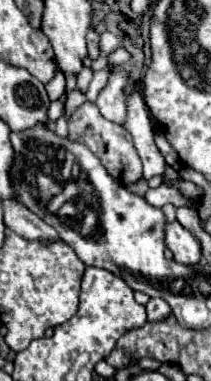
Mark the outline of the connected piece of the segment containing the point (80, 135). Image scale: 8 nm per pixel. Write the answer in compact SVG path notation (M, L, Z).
M84 102L78 112L68 120L68 138L72 142L80 142L84 144L88 150L92 150L92 154L96 154L102 162L102 166L108 170L108 174L120 182L122 186L130 186L136 184L142 178L142 162L140 156L134 148L134 142L130 138L130 132L124 126L118 126L106 118L102 118L100 110L96 104L92 102Z

